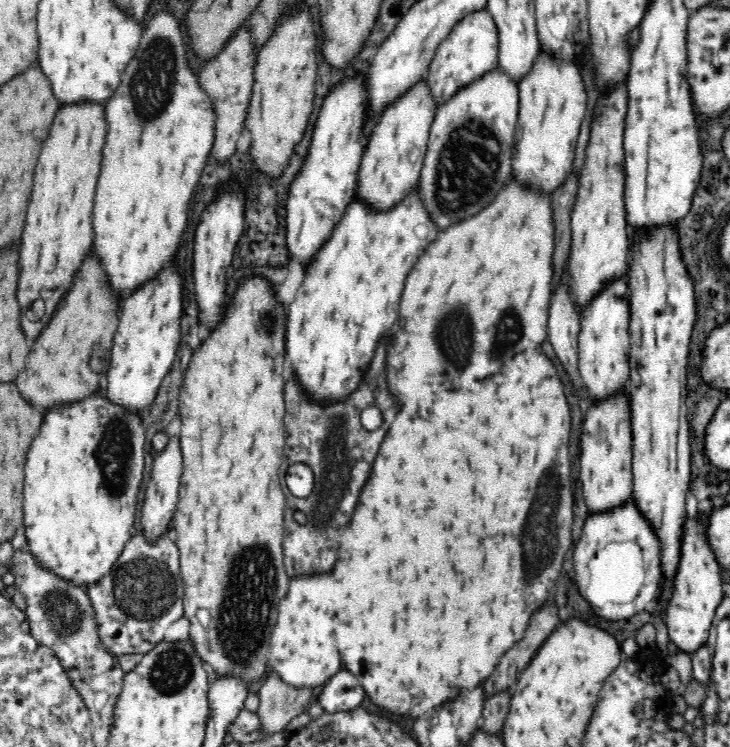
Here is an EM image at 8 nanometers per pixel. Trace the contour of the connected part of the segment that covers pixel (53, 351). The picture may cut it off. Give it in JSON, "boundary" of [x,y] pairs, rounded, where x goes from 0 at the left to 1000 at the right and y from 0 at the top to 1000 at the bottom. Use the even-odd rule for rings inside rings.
{"boundary":[[[127,328],[116,337],[97,382],[66,434],[55,442],[55,450],[38,471],[33,495],[22,506],[33,533],[63,552],[63,544],[110,535],[137,518],[147,503],[153,450],[163,435],[164,420],[166,404]]]}

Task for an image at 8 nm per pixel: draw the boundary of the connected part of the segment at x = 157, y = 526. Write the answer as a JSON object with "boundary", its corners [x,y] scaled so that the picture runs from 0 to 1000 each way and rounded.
{"boundary":[[[229,581],[227,600],[211,609],[208,620],[208,635],[197,656],[197,671],[195,672],[193,700],[197,714],[203,716],[203,724],[230,712],[229,701],[237,696],[244,675],[245,651],[251,635],[251,610],[247,608],[248,596],[245,584]]]}

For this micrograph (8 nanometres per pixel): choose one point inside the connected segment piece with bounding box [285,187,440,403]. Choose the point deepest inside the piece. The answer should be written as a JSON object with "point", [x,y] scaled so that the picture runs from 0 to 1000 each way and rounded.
{"point":[482,386]}

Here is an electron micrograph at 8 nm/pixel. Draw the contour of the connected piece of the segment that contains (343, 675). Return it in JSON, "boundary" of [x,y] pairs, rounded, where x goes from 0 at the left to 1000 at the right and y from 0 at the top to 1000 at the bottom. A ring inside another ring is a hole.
{"boundary":[[[466,894],[433,930],[433,937],[438,938],[447,953],[485,950],[499,934],[501,924],[493,921],[488,905],[474,894]]]}

